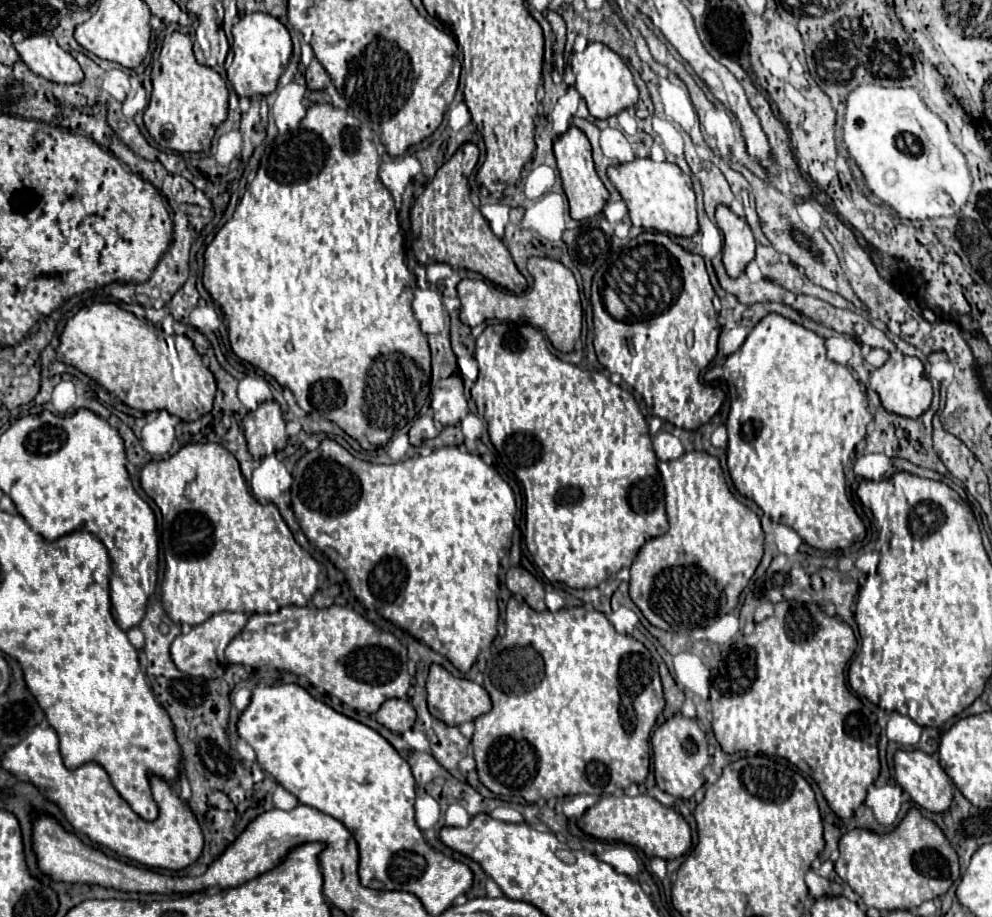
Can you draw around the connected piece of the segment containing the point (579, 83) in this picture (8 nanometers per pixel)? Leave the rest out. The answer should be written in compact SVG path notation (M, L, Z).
M598 42L588 44L588 48L584 52L572 54L570 64L576 74L576 90L586 100L588 110L594 118L606 120L636 104L638 88L634 84L632 72L624 64L624 60L614 50L610 50L606 44L598 44Z

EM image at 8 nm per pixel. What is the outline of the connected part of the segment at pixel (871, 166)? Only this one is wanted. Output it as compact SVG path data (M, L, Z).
M864 84L850 92L846 100L844 142L850 156L860 166L868 188L886 204L890 204L902 218L918 220L918 212L952 212L952 216L966 204L972 176L964 154L952 142L946 124L928 110L916 88L884 88Z

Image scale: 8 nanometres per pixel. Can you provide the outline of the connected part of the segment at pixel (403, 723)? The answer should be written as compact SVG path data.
M392 698L386 700L380 710L376 712L376 722L386 726L392 732L406 732L414 726L416 722L416 712L414 706L408 700L400 700L400 698Z

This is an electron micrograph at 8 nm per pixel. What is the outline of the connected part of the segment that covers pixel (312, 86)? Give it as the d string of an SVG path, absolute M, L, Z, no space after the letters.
M314 58L306 70L306 88L308 90L324 90L324 86L330 84L328 72L322 68L322 64Z

